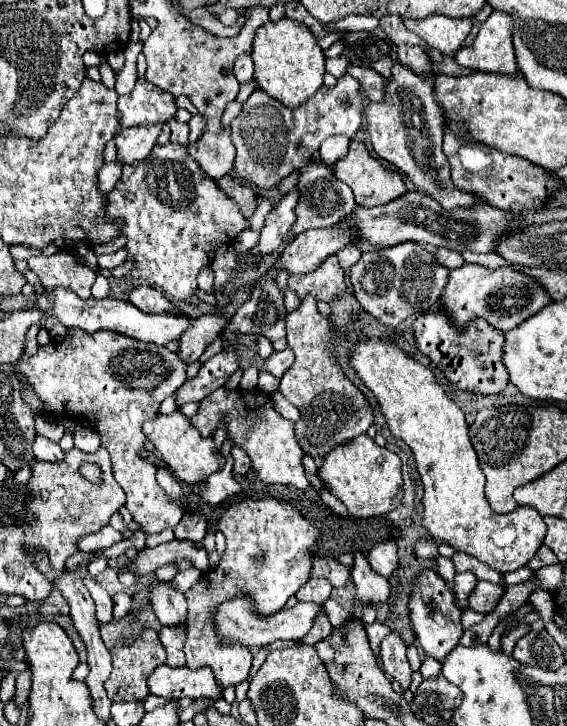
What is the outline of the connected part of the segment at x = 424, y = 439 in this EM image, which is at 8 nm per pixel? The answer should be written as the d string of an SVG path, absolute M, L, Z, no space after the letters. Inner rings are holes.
M368 340L364 344L358 344L354 352L350 354L350 358L352 358L352 366L358 372L358 376L376 394L378 404L382 408L382 414L388 420L392 434L404 440L414 452L416 466L418 466L418 472L424 484L424 498L422 498L424 526L434 536L434 540L446 542L454 546L458 552L466 552L500 572L514 572L526 566L528 560L536 554L536 550L544 542L544 534L546 534L544 518L538 514L538 510L528 508L528 506L518 506L518 510L510 514L496 514L490 508L484 496L484 476L478 466L478 458L472 448L470 436L468 436L468 424L466 424L464 412L446 396L446 392L436 382L432 370L408 358L398 346L380 342L380 340Z

